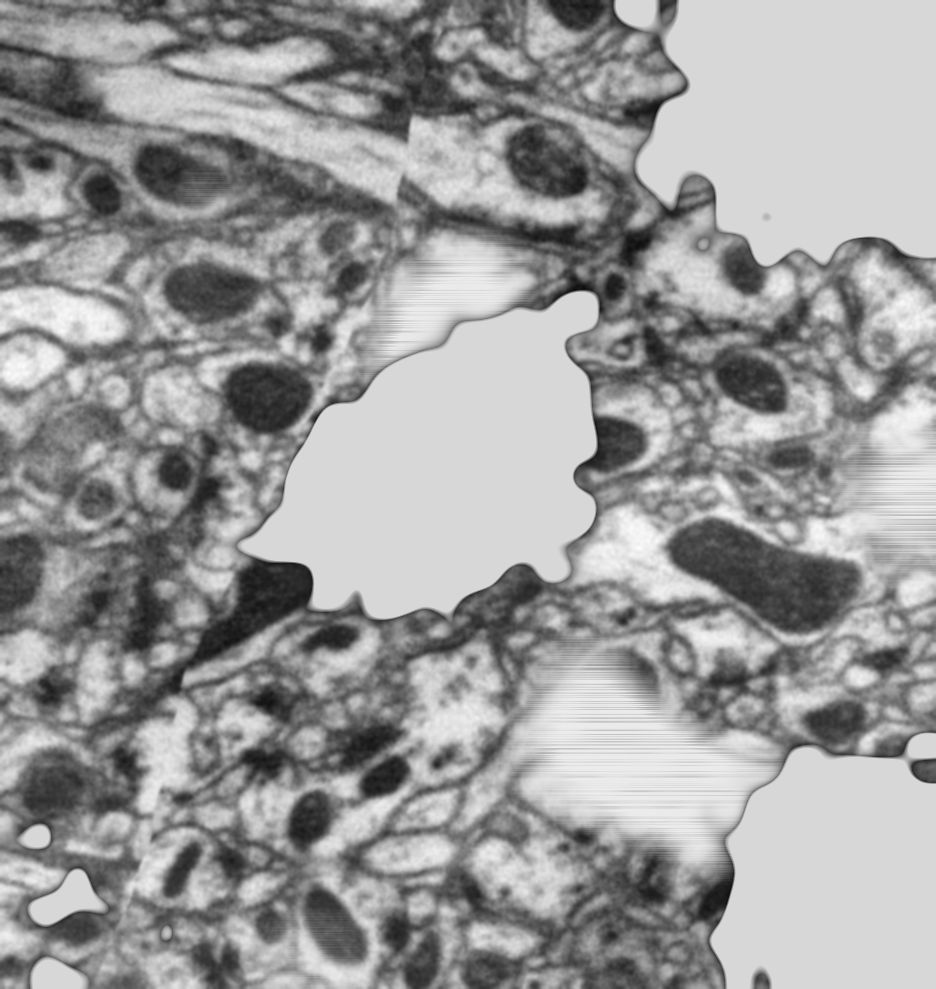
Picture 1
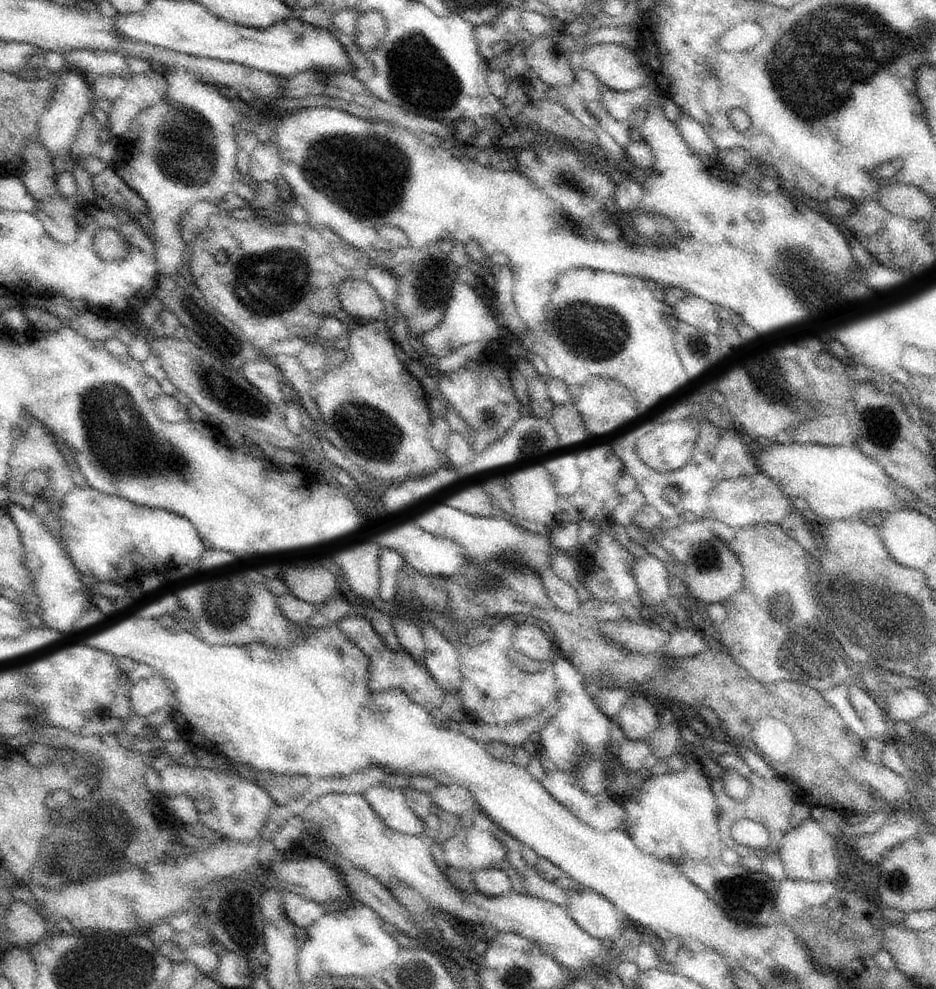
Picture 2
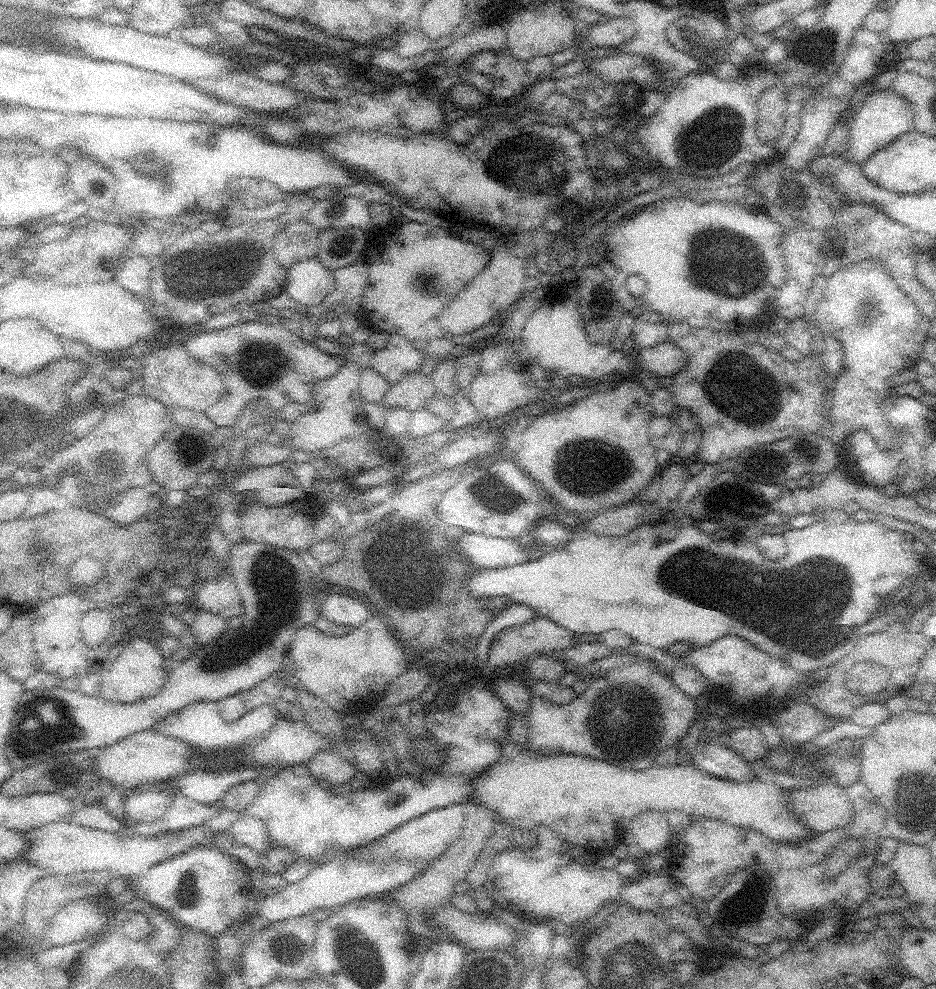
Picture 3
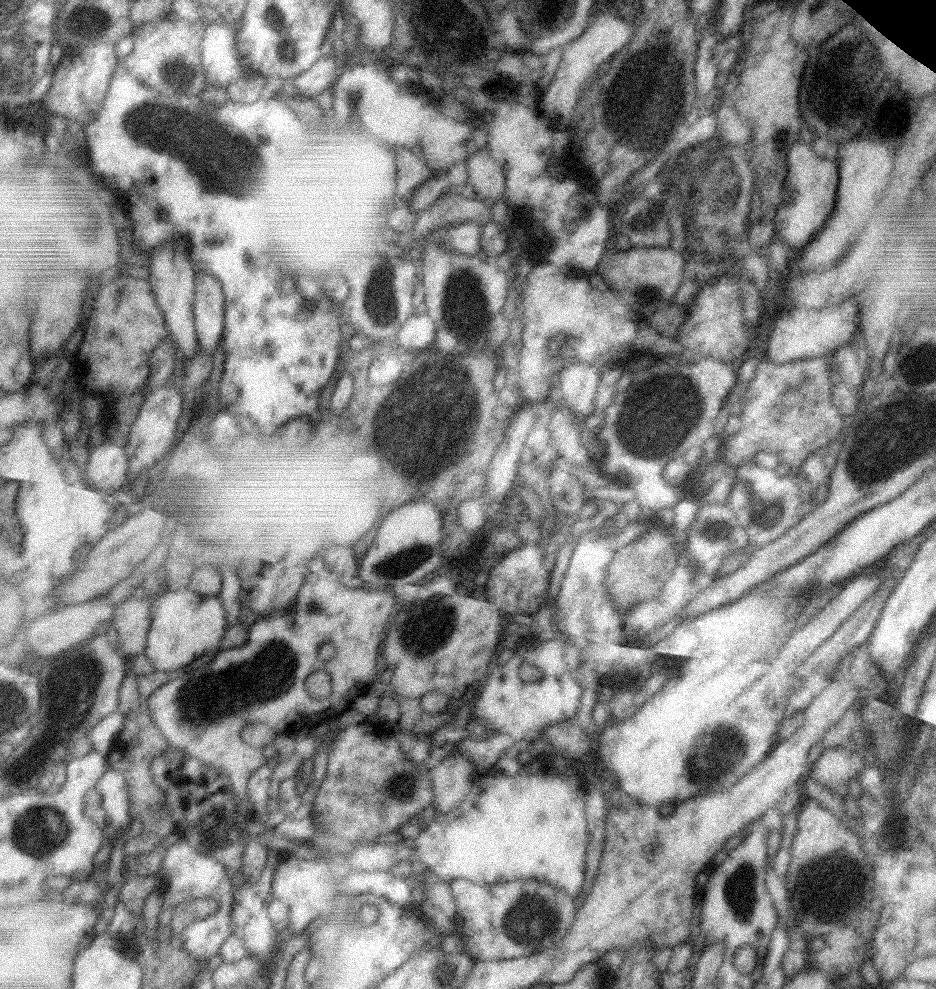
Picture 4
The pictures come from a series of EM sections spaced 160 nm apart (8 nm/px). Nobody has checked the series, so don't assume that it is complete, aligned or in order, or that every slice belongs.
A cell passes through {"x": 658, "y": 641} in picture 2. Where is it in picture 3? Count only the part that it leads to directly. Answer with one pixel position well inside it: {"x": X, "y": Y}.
{"x": 279, "y": 596}

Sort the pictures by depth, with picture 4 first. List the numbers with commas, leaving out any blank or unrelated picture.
4, 1, 3, 2

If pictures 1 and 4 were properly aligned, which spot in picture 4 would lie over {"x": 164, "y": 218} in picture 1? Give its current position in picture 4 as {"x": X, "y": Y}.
{"x": 869, "y": 411}

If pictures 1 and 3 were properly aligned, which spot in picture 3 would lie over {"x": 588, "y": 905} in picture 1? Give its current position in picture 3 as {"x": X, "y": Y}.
{"x": 605, "y": 896}

